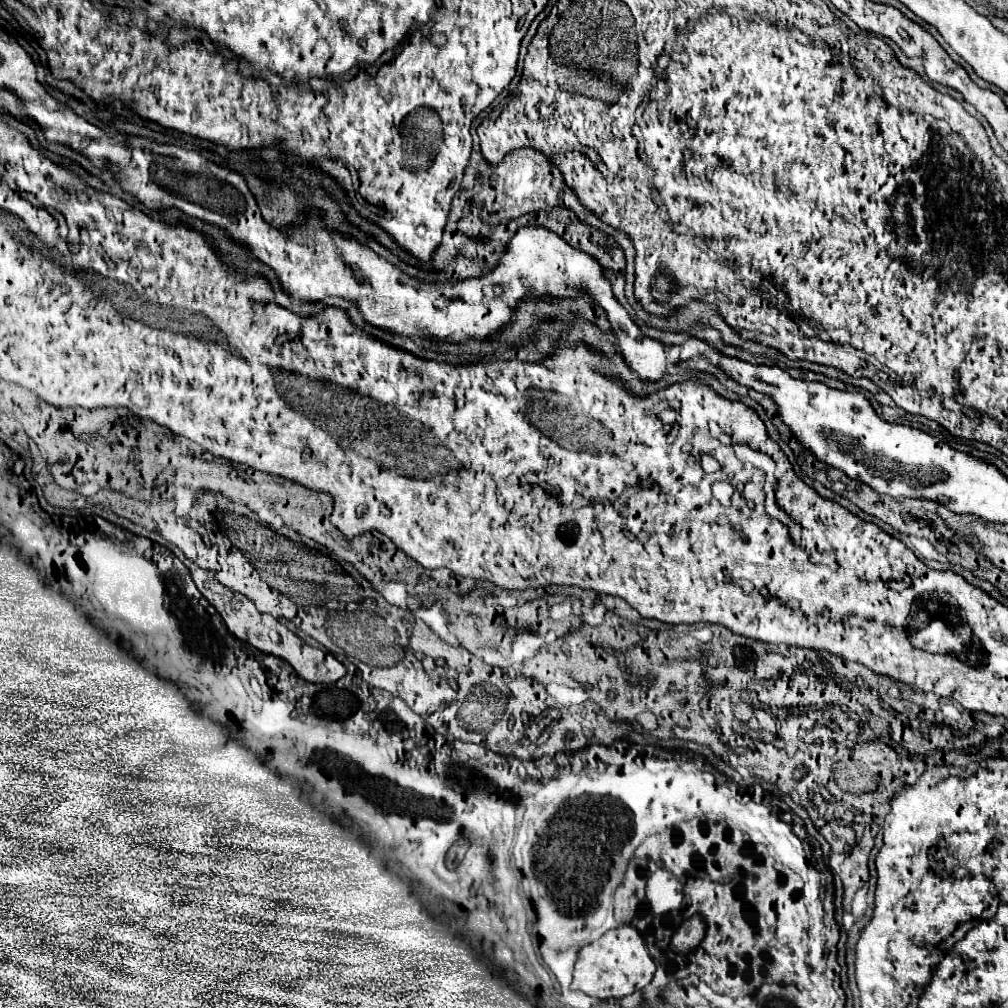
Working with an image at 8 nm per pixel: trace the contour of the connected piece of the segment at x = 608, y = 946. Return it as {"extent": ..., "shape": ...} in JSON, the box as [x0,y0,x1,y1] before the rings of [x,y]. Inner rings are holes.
{"extent":[571,925,655,999],"shape":[[[619,925],[607,931],[601,939],[587,943],[585,947],[579,949],[579,955],[573,967],[571,989],[597,999],[619,999],[619,997],[631,995],[637,989],[643,989],[651,981],[653,971],[655,971],[655,963],[647,951],[643,937],[637,933],[635,927]],[[623,953],[627,955],[625,961],[623,961]],[[633,957],[635,957],[635,963],[629,965],[629,959]]]}

